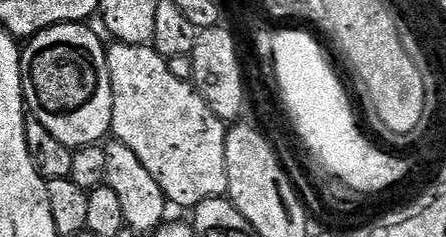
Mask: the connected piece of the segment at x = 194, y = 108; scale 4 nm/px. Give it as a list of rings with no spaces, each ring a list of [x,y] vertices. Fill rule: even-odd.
[[[110,42],[107,69],[113,90],[112,134],[127,145],[159,181],[166,200],[192,209],[199,201],[222,198],[228,192],[225,156],[226,120],[213,112],[192,82],[175,77],[169,61],[149,45]]]

